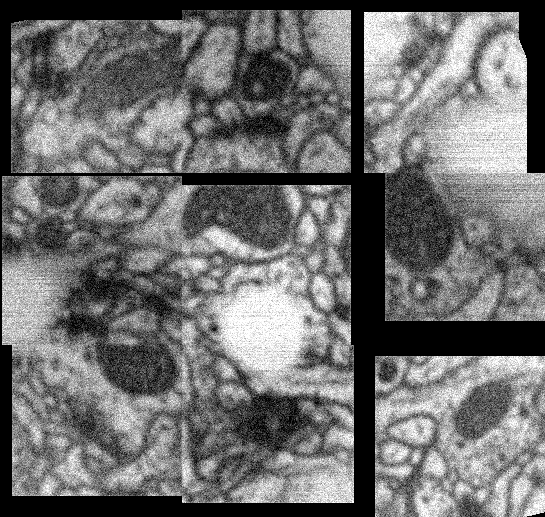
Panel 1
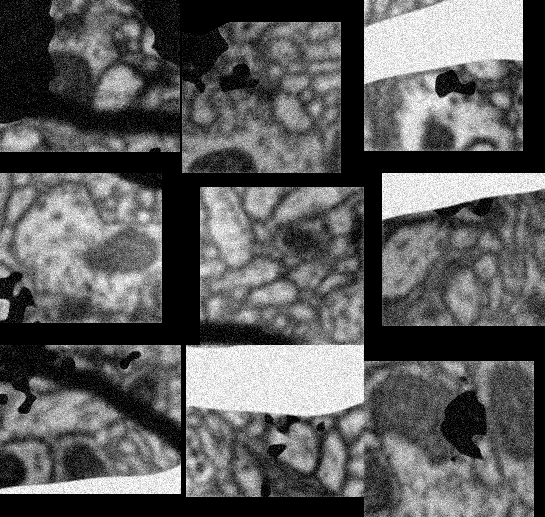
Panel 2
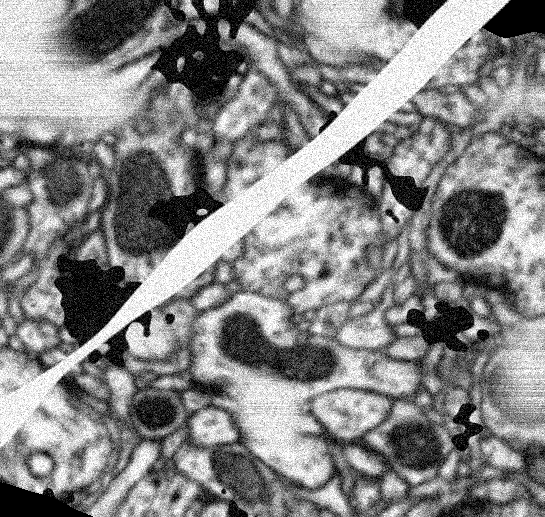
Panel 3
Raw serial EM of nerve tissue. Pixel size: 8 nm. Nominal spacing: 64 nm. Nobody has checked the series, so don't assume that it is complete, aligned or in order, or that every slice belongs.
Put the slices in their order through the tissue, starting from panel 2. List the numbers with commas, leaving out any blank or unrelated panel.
2, 3, 1

